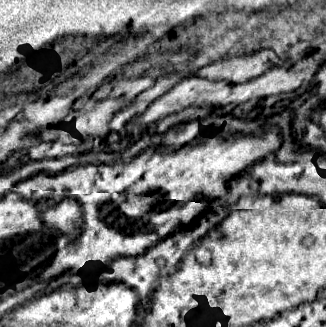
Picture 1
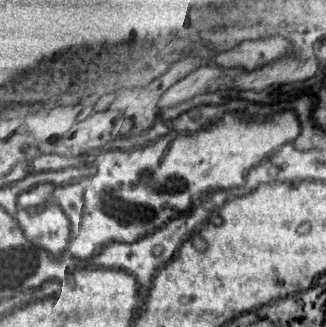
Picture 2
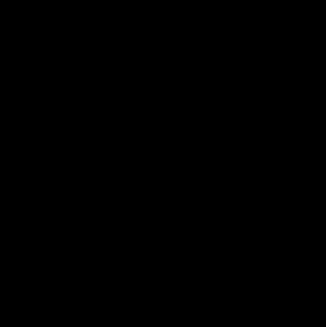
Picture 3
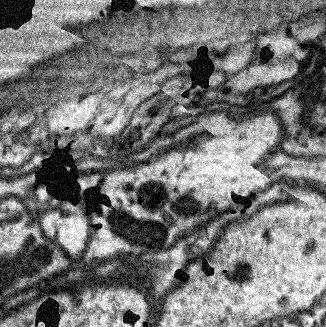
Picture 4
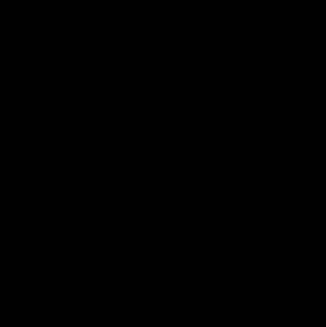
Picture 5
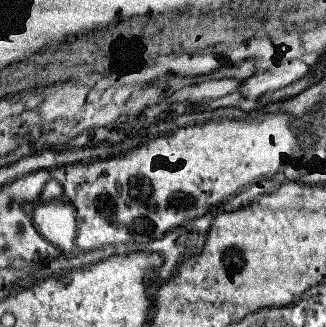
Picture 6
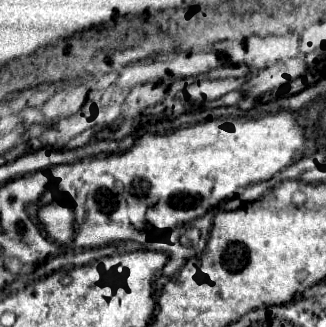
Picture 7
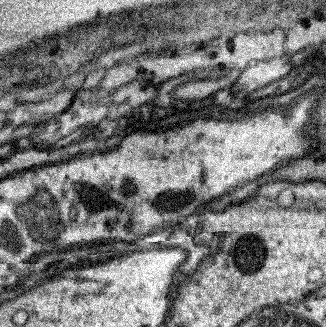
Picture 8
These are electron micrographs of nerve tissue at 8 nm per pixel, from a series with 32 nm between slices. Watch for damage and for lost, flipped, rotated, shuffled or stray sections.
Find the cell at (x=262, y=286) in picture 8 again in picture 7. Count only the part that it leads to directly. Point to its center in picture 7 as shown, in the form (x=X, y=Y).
(x=265, y=254)

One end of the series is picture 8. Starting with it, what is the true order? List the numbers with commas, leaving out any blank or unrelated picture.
8, 7, 6, 4, 2, 1

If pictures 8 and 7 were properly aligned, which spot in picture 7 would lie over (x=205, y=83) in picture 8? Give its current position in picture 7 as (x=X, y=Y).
(x=218, y=82)

